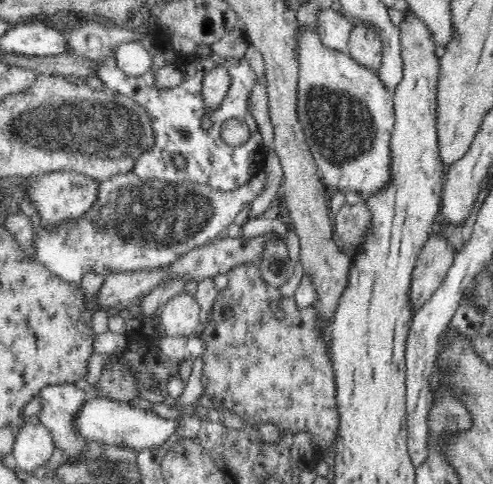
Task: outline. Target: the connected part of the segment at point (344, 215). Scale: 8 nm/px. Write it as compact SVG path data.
M365 202L356 203L351 205L344 203L336 215L332 216L333 221L333 239L336 240L337 246L342 246L344 244L345 251L349 253L354 253L358 250L358 246L362 246L366 242L366 232L372 228L372 213L370 209L366 207Z

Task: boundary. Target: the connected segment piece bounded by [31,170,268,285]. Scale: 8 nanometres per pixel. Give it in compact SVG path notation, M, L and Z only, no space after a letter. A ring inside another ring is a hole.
M264 170L257 176L248 179L242 186L234 190L224 192L208 185L194 182L168 183L142 179L132 173L120 173L103 180L99 184L98 200L94 200L92 208L76 220L70 220L68 224L60 224L54 230L47 230L40 225L32 241L36 247L36 254L31 258L40 261L46 269L58 275L58 277L80 285L83 276L88 273L100 273L108 276L110 273L125 273L132 271L154 270L168 267L176 262L188 251L206 245L208 242L220 238L226 232L226 228L232 222L236 222L238 212L248 206L266 186Z

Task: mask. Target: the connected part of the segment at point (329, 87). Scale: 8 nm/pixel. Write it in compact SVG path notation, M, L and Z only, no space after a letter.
M303 29L297 44L299 62L296 111L302 123L306 142L323 184L330 190L356 191L363 195L380 192L392 177L390 164L390 136L394 130L394 101L392 92L374 71L363 67L350 54L326 48L320 41L318 29Z

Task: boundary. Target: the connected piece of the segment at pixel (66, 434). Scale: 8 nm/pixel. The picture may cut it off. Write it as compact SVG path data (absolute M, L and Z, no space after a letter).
M65 383L43 388L39 397L42 399L39 420L50 430L64 462L74 460L76 456L80 456L81 462L90 462L86 459L88 441L77 432L77 424L74 423L85 404L84 392L75 383Z

